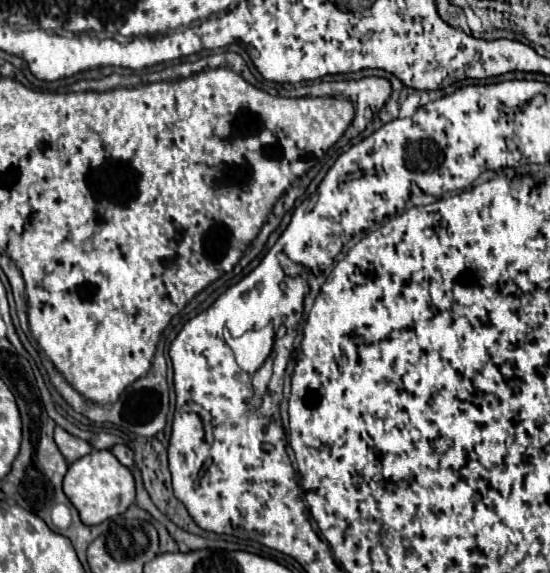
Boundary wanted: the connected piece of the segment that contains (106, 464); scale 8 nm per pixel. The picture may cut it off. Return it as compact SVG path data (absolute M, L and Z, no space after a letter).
M91 450L87 456L69 464L63 490L87 526L101 524L107 518L123 514L135 502L135 480L131 470L123 466L109 450Z

